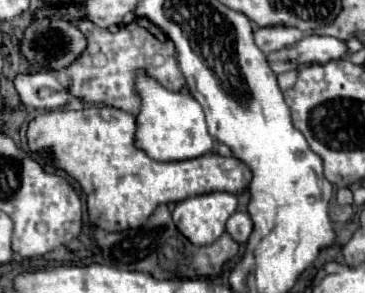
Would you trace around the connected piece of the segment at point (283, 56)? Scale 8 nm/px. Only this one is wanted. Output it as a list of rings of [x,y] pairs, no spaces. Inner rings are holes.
[[[311,35],[303,41],[285,47],[281,51],[275,51],[267,57],[269,67],[275,75],[285,73],[289,69],[297,69],[299,65],[311,65],[311,63],[329,63],[335,59],[347,57],[347,43],[335,37],[321,37]]]

